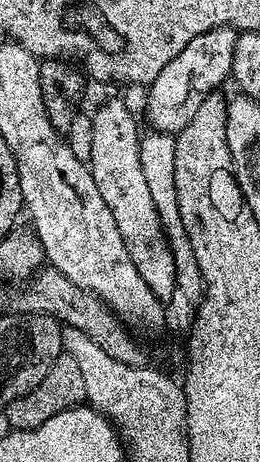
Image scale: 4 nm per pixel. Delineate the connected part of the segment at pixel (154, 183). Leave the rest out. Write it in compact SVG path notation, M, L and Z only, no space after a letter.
M148 131L140 139L139 157L141 158L141 171L145 174L145 182L149 185L149 194L153 194L153 204L163 224L165 239L171 245L173 266L175 267L175 286L180 297L184 296L192 302L198 301L203 294L203 279L201 266L197 266L197 258L193 254L191 239L181 218L181 210L177 206L177 186L173 178L173 161L177 159L175 149L175 136L170 132Z

